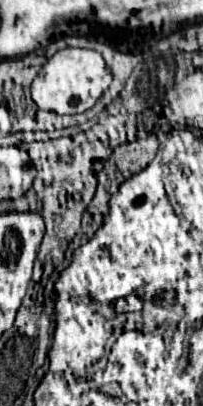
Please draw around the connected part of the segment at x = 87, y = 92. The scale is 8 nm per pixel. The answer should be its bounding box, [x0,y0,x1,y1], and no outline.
[32,48,112,114]

